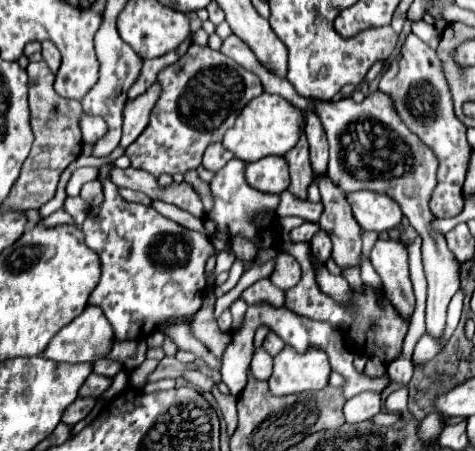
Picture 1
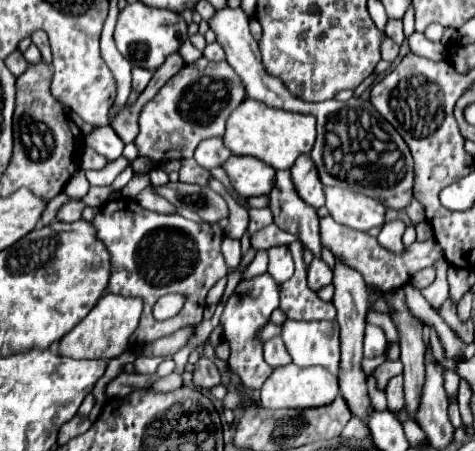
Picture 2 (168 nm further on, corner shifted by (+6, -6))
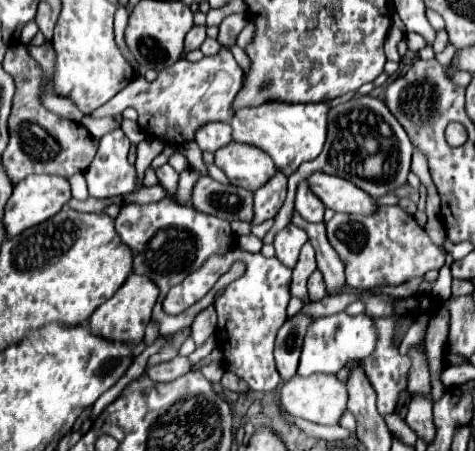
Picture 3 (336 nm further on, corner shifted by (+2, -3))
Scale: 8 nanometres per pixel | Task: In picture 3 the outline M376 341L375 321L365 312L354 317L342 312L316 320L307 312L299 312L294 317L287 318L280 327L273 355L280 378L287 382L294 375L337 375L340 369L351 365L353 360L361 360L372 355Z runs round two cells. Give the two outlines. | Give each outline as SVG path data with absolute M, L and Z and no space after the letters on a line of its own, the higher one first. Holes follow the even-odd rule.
M299 312L287 318L277 333L273 355L278 374L285 382L297 375L304 338L314 320L307 312Z
M346 312L319 317L311 323L306 332L297 375L337 375L340 369L351 365L353 360L361 360L372 355L376 341L375 321L365 312L354 317L350 317Z

